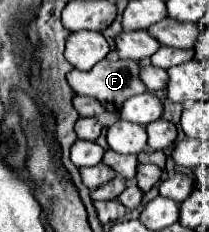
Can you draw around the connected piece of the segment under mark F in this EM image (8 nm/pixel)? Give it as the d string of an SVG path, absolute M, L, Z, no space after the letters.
M103 59L91 71L73 69L67 81L77 95L97 97L107 111L119 111L129 97L147 91L139 79L139 71L141 65L137 61Z

